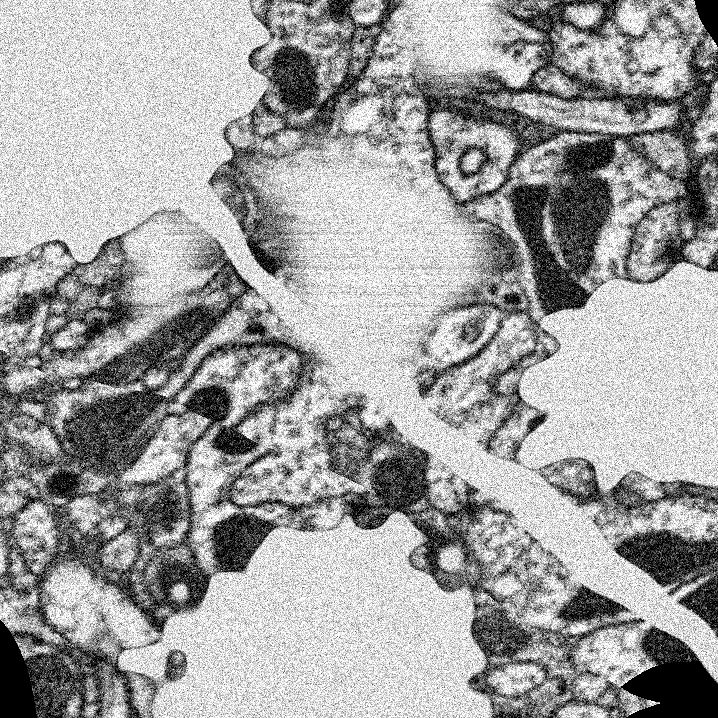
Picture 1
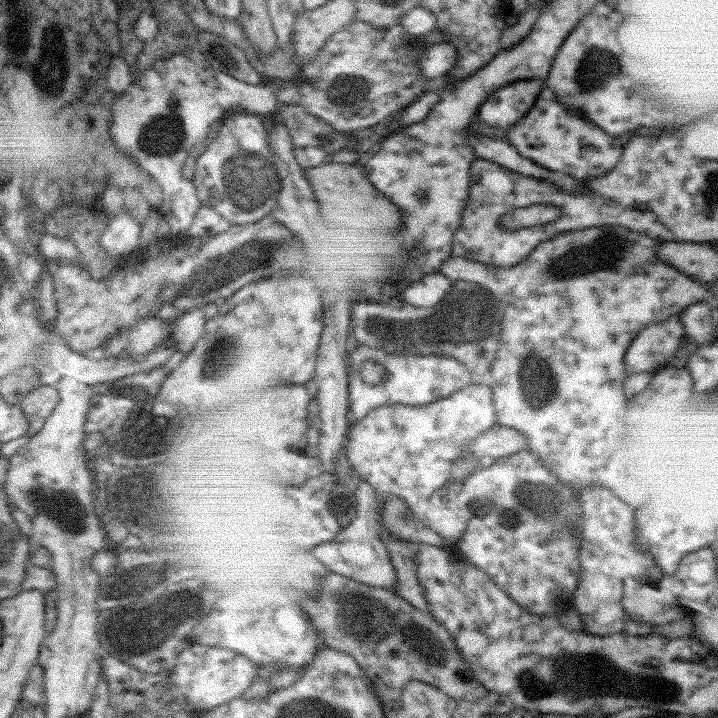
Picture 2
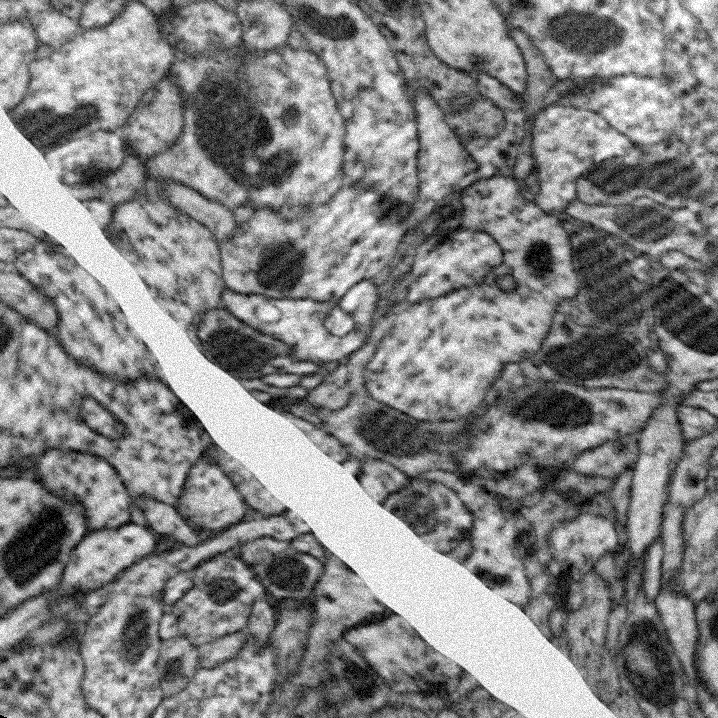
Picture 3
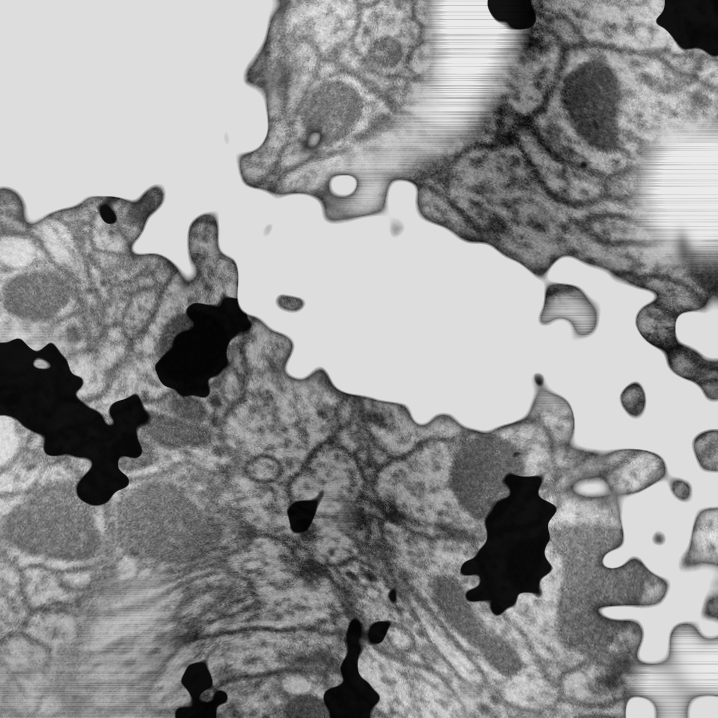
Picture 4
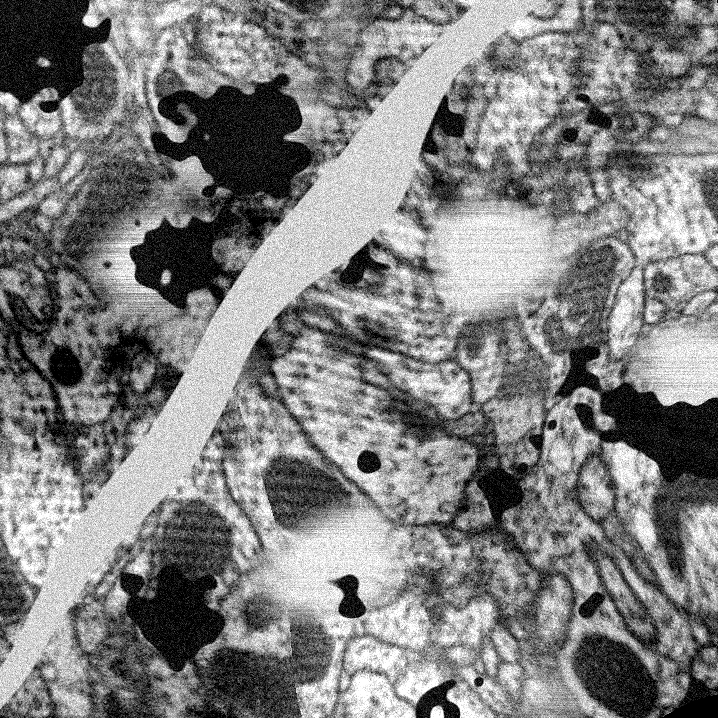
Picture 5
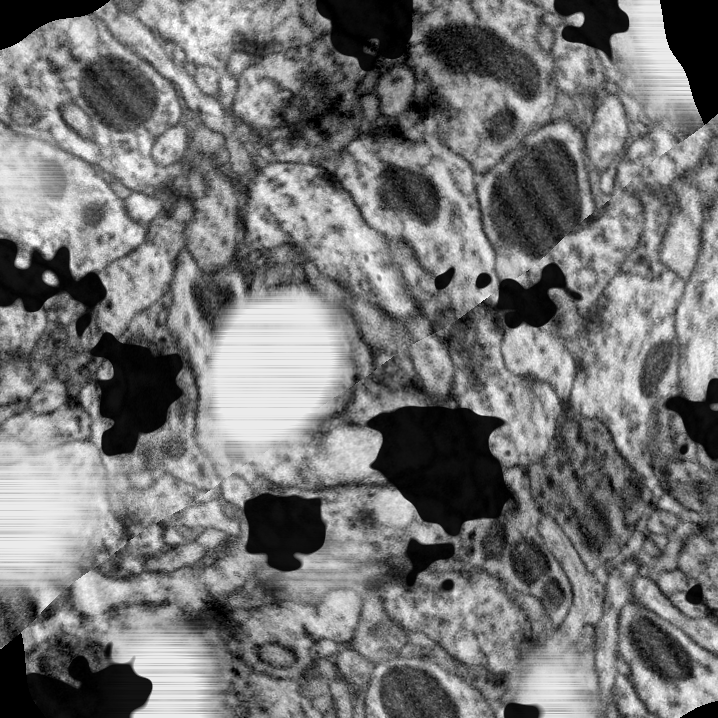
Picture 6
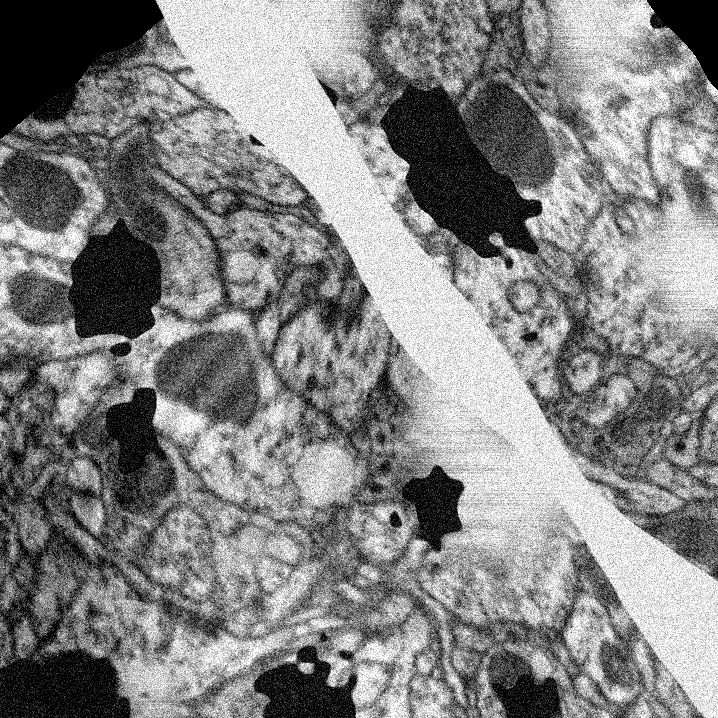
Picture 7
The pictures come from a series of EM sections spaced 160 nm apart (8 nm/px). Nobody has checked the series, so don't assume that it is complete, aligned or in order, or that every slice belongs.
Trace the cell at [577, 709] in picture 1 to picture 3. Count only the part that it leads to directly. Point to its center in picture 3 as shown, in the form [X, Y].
[464, 30]

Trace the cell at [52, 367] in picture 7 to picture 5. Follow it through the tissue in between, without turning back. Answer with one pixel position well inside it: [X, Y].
[643, 701]

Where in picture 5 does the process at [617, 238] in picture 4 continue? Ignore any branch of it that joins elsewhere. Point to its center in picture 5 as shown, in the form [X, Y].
[641, 625]

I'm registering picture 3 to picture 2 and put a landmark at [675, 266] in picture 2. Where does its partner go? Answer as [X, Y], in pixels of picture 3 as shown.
[22, 291]

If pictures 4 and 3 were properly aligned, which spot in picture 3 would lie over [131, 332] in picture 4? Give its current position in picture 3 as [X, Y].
[616, 439]

